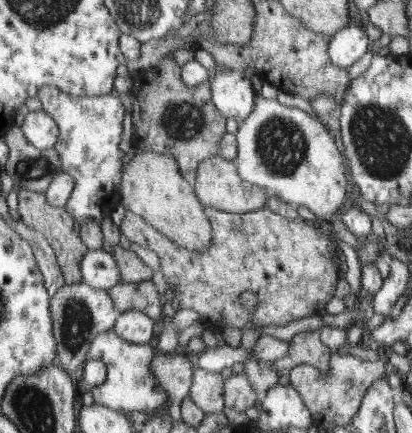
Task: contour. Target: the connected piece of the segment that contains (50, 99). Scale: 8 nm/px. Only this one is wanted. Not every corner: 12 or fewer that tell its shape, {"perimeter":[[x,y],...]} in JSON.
{"perimeter":[[41,88],[79,224],[119,198],[125,108],[111,93]]}

